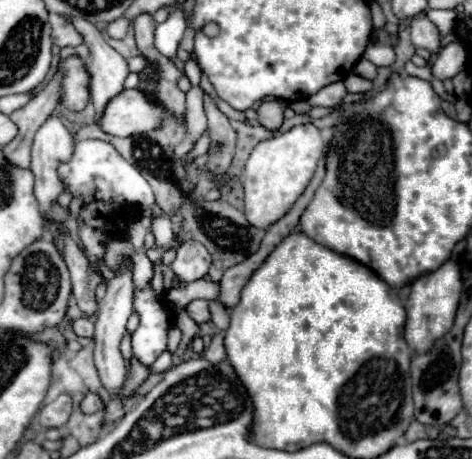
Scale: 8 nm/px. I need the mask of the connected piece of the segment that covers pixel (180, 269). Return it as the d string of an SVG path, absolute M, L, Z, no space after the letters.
M185 241L179 249L177 249L177 259L173 261L171 269L185 281L197 281L201 279L211 265L211 255L209 251L205 251L205 245L197 243L197 241Z

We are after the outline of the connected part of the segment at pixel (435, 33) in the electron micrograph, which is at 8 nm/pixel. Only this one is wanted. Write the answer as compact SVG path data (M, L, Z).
M415 17L409 29L411 29L411 43L417 49L427 49L431 55L437 55L441 51L439 29L427 17Z

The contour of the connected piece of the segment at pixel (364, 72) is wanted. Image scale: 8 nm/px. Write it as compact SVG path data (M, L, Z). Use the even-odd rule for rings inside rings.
M361 59L361 61L353 67L353 73L359 75L359 77L363 77L363 79L375 79L375 75L377 75L377 67L375 67L371 61Z

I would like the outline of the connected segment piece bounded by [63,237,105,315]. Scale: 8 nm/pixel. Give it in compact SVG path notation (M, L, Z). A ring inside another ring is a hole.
M65 237L65 263L69 267L71 273L71 281L73 281L73 295L77 299L79 309L85 315L93 315L97 311L97 287L105 283L103 275L93 271L87 257L83 255L83 251L75 245L75 241L71 237Z

